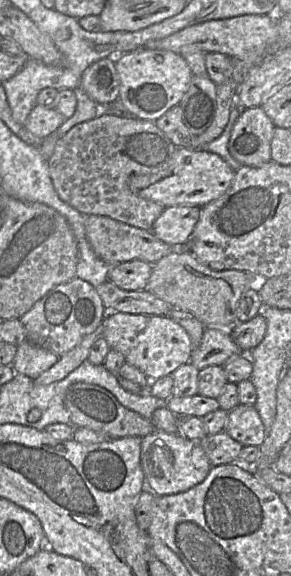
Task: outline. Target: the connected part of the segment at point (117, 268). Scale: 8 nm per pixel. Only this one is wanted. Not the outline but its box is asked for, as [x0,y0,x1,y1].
[109,260,153,291]

